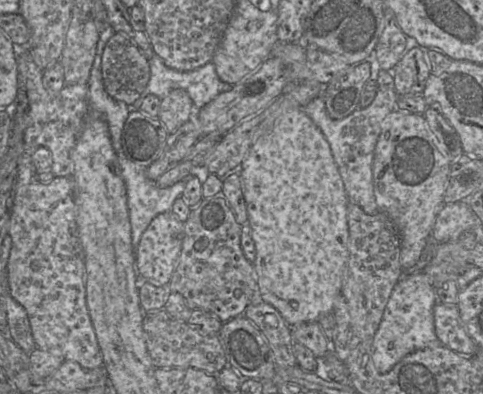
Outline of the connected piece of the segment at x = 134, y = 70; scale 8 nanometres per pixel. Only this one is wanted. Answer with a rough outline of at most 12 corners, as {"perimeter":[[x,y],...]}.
{"perimeter":[[115,33],[101,58],[106,93],[132,107],[150,79],[150,61]]}

